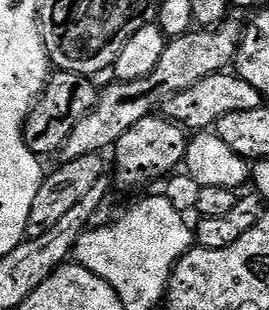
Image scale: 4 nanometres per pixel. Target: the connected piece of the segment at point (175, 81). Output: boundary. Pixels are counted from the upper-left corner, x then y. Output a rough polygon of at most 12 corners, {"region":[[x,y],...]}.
{"region":[[242,25],[173,37],[158,67],[99,90],[61,162],[111,150],[178,91],[227,70]]}

